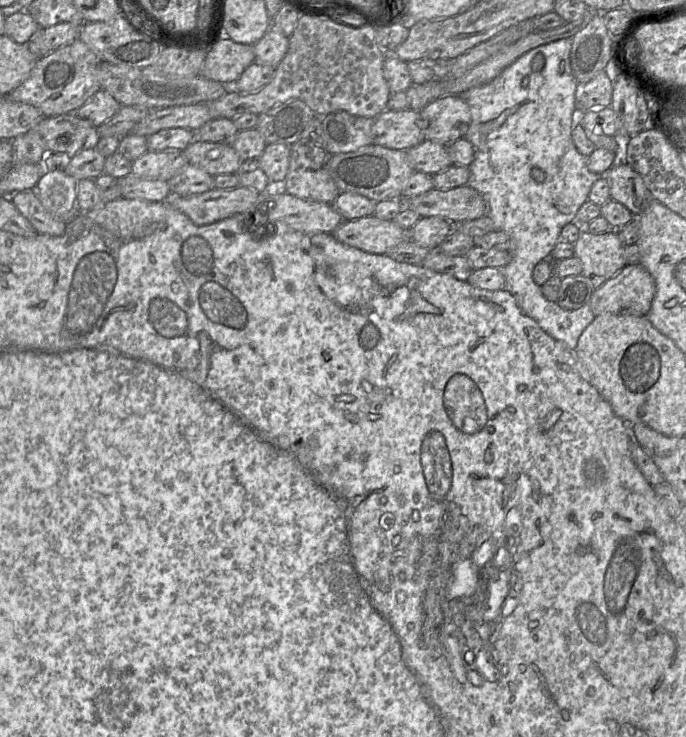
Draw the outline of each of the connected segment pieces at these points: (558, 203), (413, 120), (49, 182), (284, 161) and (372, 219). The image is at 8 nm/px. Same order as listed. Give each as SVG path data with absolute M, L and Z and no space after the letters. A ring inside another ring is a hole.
M564 38L554 42L550 42L545 45L533 48L527 53L520 56L516 61L506 67L496 78L487 84L473 87L466 92L462 93L462 98L466 101L469 106L471 113L471 124L468 128L467 133L464 138L468 139L474 147L474 160L469 165L470 177L468 183L470 187L478 191L486 200L488 205L487 215L493 220L495 225L495 230L502 230L508 234L511 240L510 251L512 254L512 260L509 264L503 267L503 273L505 275L505 290L510 292L519 308L529 317L534 319L537 324L552 338L563 341L570 349L574 350L577 346L578 339L586 327L593 321L595 314L593 313L590 304L586 304L576 310L565 310L561 308L557 302L548 301L541 292L541 287L537 285L533 280L533 269L534 267L543 259L549 259L551 251L553 250L555 244L560 240L560 233L562 228L576 221L576 214L583 203L588 200L588 195L593 184L601 177L605 175L598 175L591 172L587 166L587 158L581 155L576 149L572 136L571 130L573 125L577 121L577 110L575 108L575 91L577 87L577 80L575 79L571 64L570 64L570 52L573 46L572 38ZM537 54L543 54L545 58L545 65L540 71L532 70L532 60ZM528 78L528 85L523 86L522 80Z
M384 110L373 122L373 143L408 150L425 140L424 123L417 110Z
M45 169L31 190L49 212L67 223L79 213L77 181L73 176L66 174L63 169Z
M269 144L258 158L259 165L272 186L280 186L288 173L290 165L290 146Z
M374 215L344 221L332 235L339 242L374 254L385 254L409 238L409 230Z

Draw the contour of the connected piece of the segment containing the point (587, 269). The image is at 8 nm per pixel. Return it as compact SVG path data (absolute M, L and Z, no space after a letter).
M610 229L607 232L591 234L584 230L574 243L574 256L582 263L582 276L588 278L594 289L602 286L607 280L615 276L623 267L627 265L625 246L618 237L617 231Z

